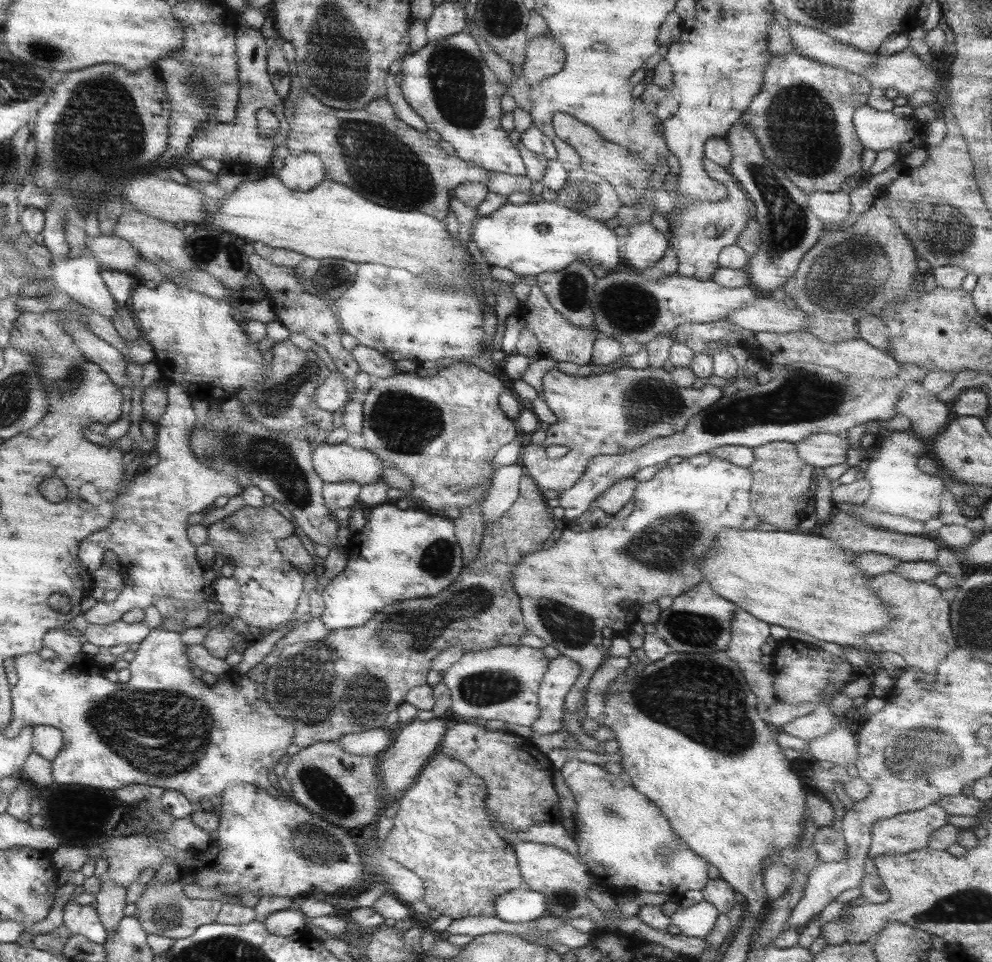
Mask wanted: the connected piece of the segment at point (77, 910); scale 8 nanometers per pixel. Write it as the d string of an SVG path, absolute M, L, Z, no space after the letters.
M66 903L63 908L63 925L72 935L79 934L98 944L104 944L107 939L106 929L96 909L90 905Z

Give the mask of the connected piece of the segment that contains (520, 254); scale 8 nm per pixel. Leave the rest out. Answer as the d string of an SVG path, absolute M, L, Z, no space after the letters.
M557 201L529 202L514 205L507 202L492 214L479 218L474 226L474 242L482 253L482 258L491 267L509 268L520 276L537 276L543 272L558 272L573 262L586 265L595 264L609 272L614 272L620 264L619 236L604 221L575 213L574 210L562 206Z

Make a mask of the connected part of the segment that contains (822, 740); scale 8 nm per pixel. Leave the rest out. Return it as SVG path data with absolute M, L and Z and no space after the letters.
M841 721L825 735L808 741L810 759L826 760L835 765L849 765L857 759L857 737L850 731L848 725Z

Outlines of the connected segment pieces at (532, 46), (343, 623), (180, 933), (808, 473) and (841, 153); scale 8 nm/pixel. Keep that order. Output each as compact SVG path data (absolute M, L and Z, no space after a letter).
M551 35L532 39L526 43L526 59L522 64L524 81L531 86L538 85L562 70L564 64L562 45Z
M386 502L370 510L366 525L352 534L352 539L345 548L348 553L346 568L338 576L334 576L321 593L325 605L320 618L328 630L362 626L383 607L396 601L437 597L442 590L452 588L452 584L465 568L461 547L454 533L454 524L449 518L431 516L420 510L399 510Z
M179 879L166 880L165 883L146 884L146 889L135 904L135 917L146 934L158 934L158 936L176 940L190 936L203 924L214 923L221 909L225 907L225 904L219 900L202 900L186 896Z
M768 442L754 449L754 462L749 466L753 474L750 491L750 509L762 523L778 528L778 531L794 530L808 518L806 503L812 499L815 486L815 468L799 456L791 442Z
M792 48L787 54L771 56L764 68L762 85L741 120L751 126L767 160L779 166L794 186L806 194L840 190L844 182L862 172L861 156L865 148L855 133L853 117L858 108L867 104L870 96L872 85L866 78L848 70L822 65Z

